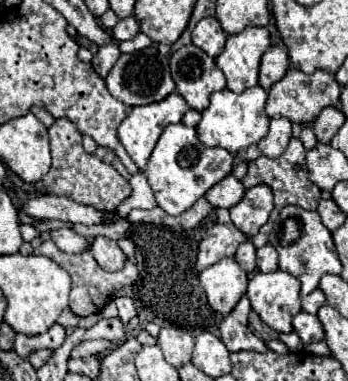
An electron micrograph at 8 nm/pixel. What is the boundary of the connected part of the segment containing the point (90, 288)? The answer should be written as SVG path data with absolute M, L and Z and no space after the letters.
M43 241L39 249L35 249L37 255L45 255L49 257L51 261L55 261L59 267L63 267L69 275L71 275L71 297L69 297L69 307L75 315L79 317L87 317L87 315L93 315L93 313L99 313L105 303L111 299L111 293L121 289L121 287L127 287L127 285L133 285L137 281L137 267L131 265L131 261L125 263L125 267L121 271L115 271L115 273L109 273L105 269L101 269L97 265L97 261L93 259L93 255L89 251L83 251L83 253L75 253L75 255L69 255L69 253L63 253L61 249L55 247L53 241Z

